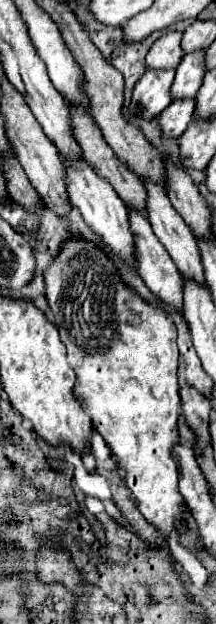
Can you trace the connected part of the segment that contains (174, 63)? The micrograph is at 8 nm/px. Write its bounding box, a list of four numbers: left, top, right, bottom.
[146,31,182,69]

